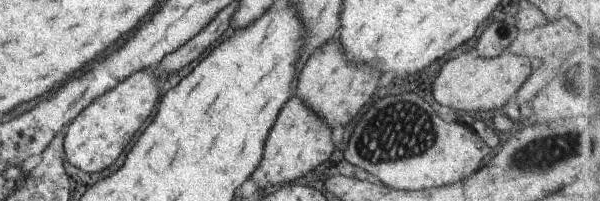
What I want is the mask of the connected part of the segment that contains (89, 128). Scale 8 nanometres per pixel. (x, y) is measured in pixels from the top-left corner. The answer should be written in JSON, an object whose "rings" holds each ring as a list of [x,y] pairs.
{"rings":[[[142,70],[131,73],[125,77],[118,85],[115,85],[110,91],[102,94],[100,97],[94,98],[94,101],[88,104],[78,116],[76,116],[63,131],[63,157],[70,165],[89,173],[98,173],[103,169],[108,169],[110,165],[118,159],[118,155],[124,151],[124,147],[128,145],[128,141],[140,131],[140,127],[144,125],[144,121],[150,117],[150,111],[156,105],[157,90],[161,84],[158,78],[153,76],[152,70]]]}

